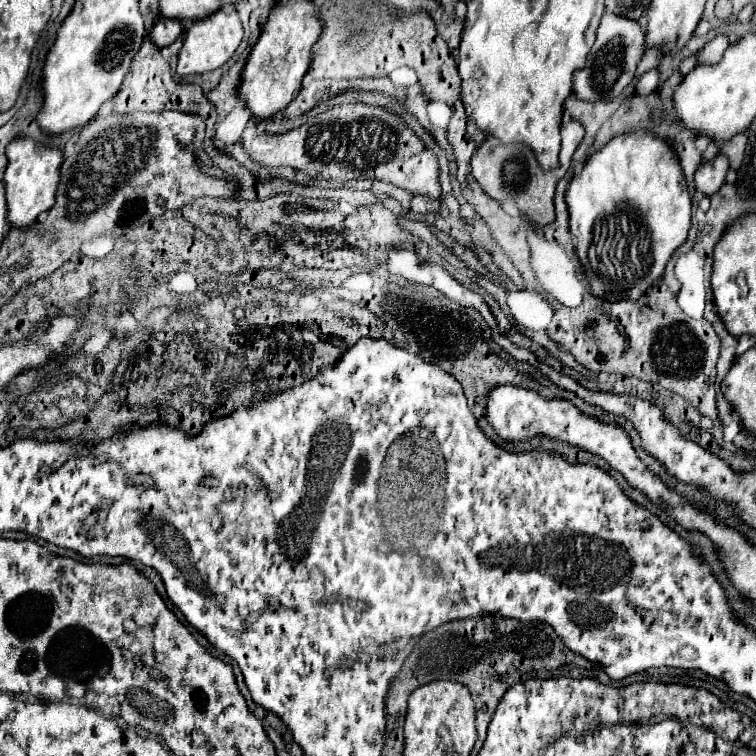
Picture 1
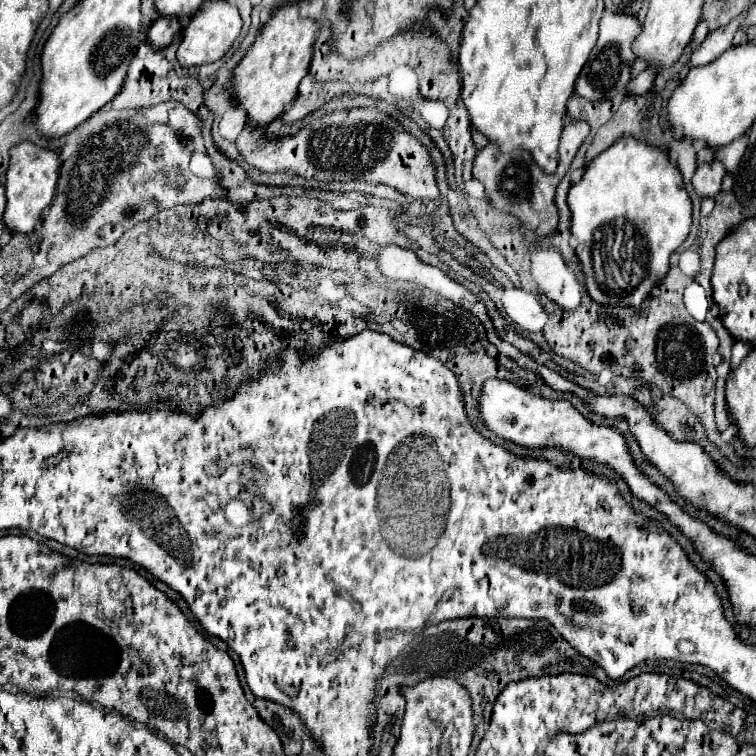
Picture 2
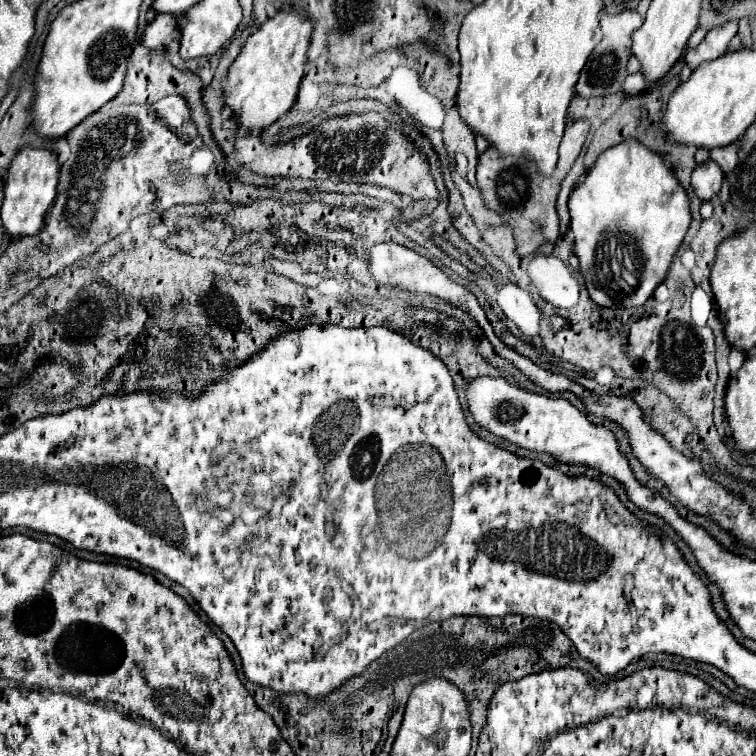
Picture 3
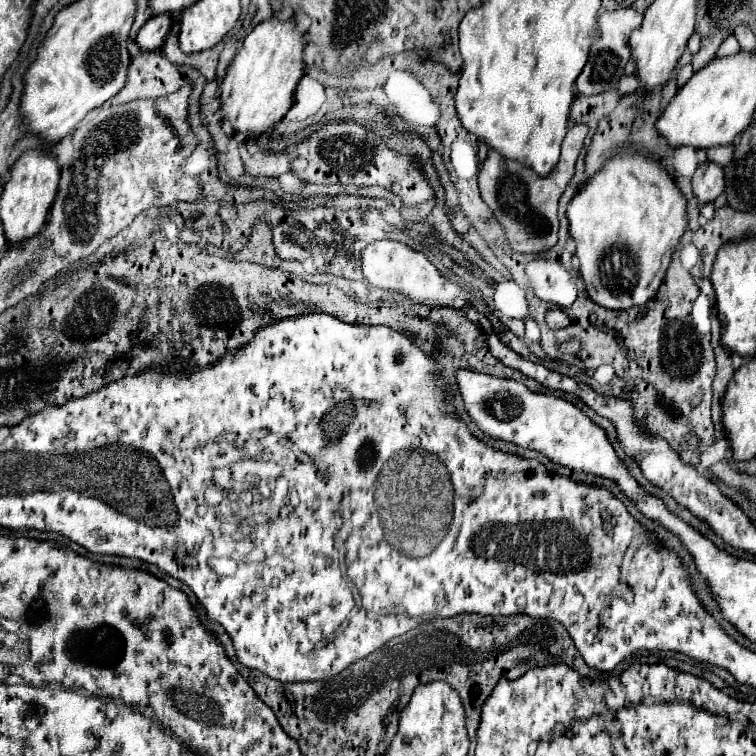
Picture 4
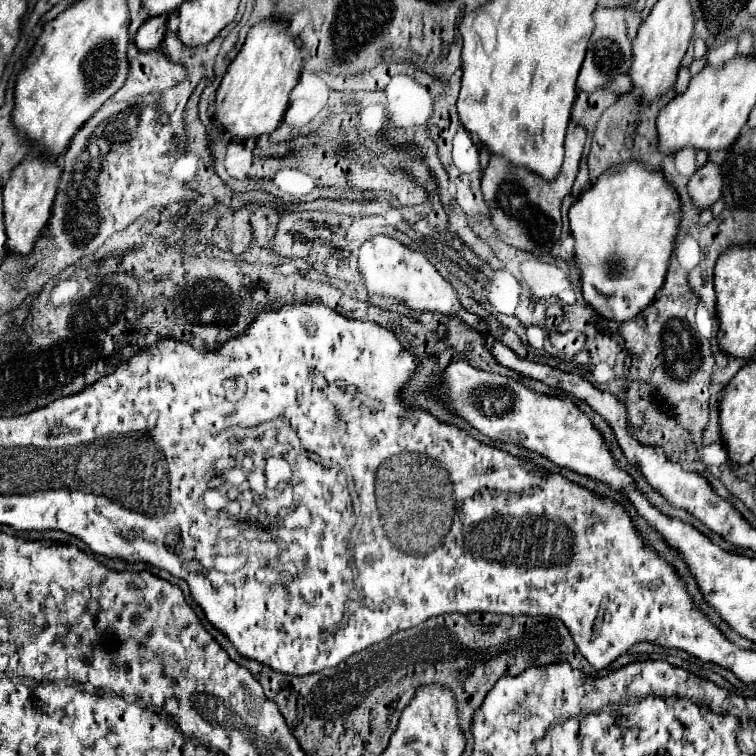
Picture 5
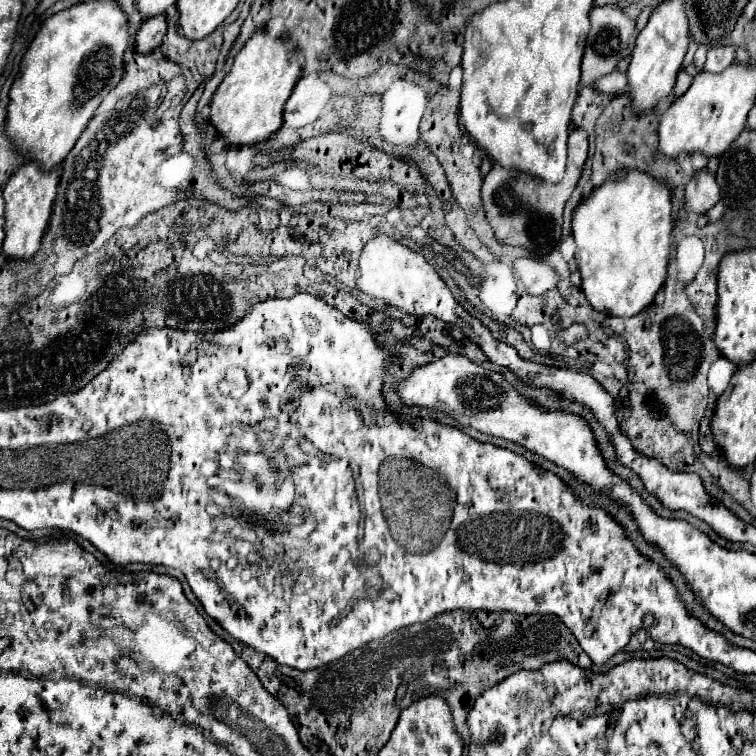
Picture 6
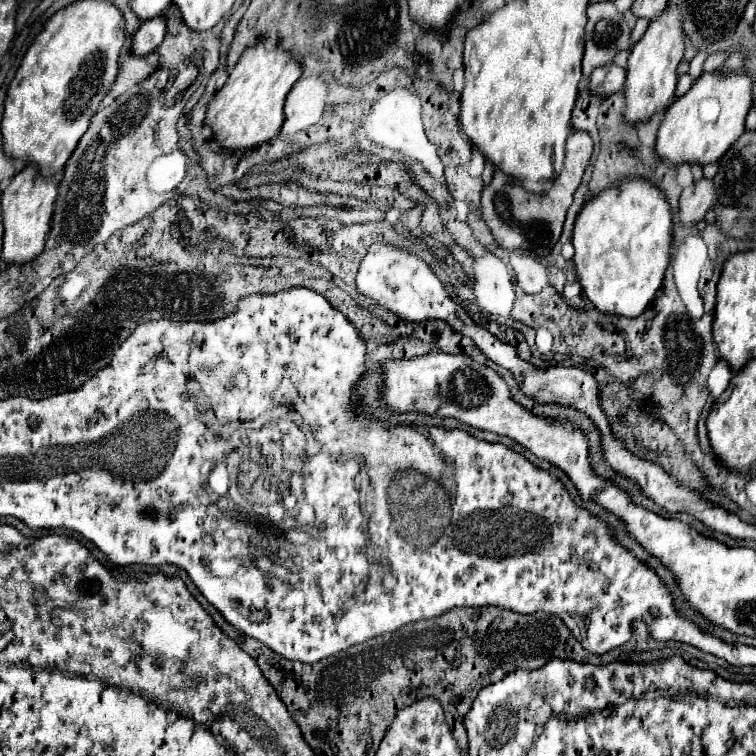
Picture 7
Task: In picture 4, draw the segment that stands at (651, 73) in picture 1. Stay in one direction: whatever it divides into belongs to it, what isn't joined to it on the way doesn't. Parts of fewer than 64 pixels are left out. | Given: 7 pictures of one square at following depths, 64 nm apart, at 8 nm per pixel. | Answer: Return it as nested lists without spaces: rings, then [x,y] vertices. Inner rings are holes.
[[[622,76],[622,78],[620,78],[620,84],[618,84],[618,90],[620,90],[622,94],[632,94],[632,92],[636,92],[638,86],[640,86],[636,80],[638,80],[636,76]]]

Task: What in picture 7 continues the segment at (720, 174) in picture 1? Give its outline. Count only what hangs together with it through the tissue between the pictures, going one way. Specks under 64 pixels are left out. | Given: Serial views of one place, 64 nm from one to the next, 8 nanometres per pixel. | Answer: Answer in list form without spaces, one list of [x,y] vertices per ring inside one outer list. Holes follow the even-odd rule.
[[[698,180],[692,186],[682,190],[680,196],[680,220],[684,226],[694,226],[698,220],[704,218],[704,214],[710,210],[710,206],[716,202],[716,192],[712,180]]]

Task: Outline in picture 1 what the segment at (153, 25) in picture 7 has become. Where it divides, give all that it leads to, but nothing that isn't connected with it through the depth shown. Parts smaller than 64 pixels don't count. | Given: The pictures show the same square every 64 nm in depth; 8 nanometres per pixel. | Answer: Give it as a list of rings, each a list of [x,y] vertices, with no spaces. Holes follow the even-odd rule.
[[[158,18],[152,32],[150,32],[150,40],[158,46],[158,48],[164,48],[164,46],[170,46],[180,34],[182,34],[182,24],[180,20],[170,20],[170,18]]]

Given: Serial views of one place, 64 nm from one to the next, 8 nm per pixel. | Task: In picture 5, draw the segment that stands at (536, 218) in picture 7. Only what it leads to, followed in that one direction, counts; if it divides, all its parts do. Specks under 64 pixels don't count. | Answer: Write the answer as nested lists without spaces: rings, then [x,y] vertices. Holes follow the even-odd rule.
[[[570,126],[566,134],[566,158],[562,164],[562,170],[556,180],[542,182],[542,178],[526,168],[514,166],[500,156],[492,156],[486,172],[482,174],[482,194],[490,210],[492,224],[498,230],[498,236],[520,250],[532,252],[536,256],[550,254],[552,246],[560,238],[562,228],[562,216],[560,206],[564,196],[570,194],[572,184],[578,176],[578,166],[582,158],[582,150],[586,144],[586,130],[582,126]]]

